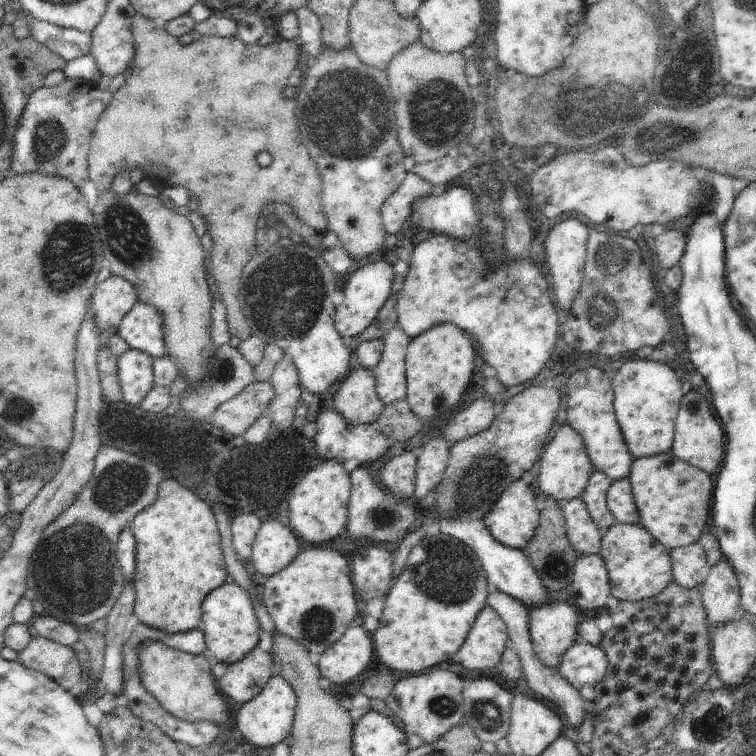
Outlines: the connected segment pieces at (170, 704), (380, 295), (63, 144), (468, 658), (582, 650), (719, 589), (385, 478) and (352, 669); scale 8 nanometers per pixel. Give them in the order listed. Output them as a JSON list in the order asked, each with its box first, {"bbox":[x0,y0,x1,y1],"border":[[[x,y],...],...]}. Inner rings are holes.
[{"bbox":[139,641,231,728],"border":[[[160,641],[143,642],[139,654],[139,675],[145,689],[167,710],[179,719],[196,722],[210,721],[220,728],[231,723],[228,704],[217,687],[210,662],[204,655],[195,655],[173,649]]]},{"bbox":[333,261,394,338],"border":[[[382,261],[365,265],[351,274],[344,285],[344,301],[333,315],[333,323],[336,324],[336,330],[342,336],[346,338],[358,336],[372,324],[382,305],[392,296],[394,275],[392,265]]]},{"bbox":[5,78,112,189],"border":[[[65,78],[57,86],[43,84],[37,88],[30,95],[18,121],[13,159],[8,172],[5,172],[6,177],[33,172],[60,175],[82,189],[89,180],[88,155],[94,127],[112,97],[108,89],[101,90],[96,84],[80,79]]]},{"bbox":[451,604,508,670],"border":[[[487,604],[476,617],[464,644],[451,656],[451,662],[462,664],[466,670],[486,670],[486,668],[496,667],[507,648],[508,639],[506,623],[494,608]]]},{"bbox":[558,643,607,691],"border":[[[574,643],[563,656],[558,667],[560,674],[577,691],[584,686],[593,686],[604,678],[607,669],[607,654],[597,645]]]},{"bbox":[700,557,741,625],"border":[[[722,557],[700,585],[701,599],[710,624],[725,625],[740,613],[741,592],[731,564]]]},{"bbox":[380,451,417,500],"border":[[[410,451],[394,457],[380,469],[380,480],[398,499],[412,500],[417,457]]]},{"bbox":[317,627,374,684],"border":[[[348,627],[344,636],[324,651],[317,664],[321,676],[334,684],[348,684],[364,672],[372,660],[374,645],[364,627]]]}]

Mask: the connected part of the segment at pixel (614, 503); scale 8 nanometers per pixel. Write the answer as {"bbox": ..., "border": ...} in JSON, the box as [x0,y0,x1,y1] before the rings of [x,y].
{"bbox":[607,477,640,523],"border":[[[629,477],[614,481],[607,492],[607,507],[618,523],[640,522]]]}

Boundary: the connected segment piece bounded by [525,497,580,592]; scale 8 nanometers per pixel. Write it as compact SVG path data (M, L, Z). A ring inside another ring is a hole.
M548 497L545 500L545 508L539 514L539 528L534 533L530 542L525 546L526 556L530 564L536 569L542 584L550 590L562 590L566 588L572 580L573 568L580 554L570 544L567 535L567 526L563 508L558 507L557 500Z

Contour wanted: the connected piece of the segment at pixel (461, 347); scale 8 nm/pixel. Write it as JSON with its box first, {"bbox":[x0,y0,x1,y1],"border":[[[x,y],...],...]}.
{"bbox":[405,323,480,418],"border":[[[442,323],[411,339],[405,356],[407,401],[419,417],[434,418],[450,412],[466,392],[480,360],[476,357],[471,336],[454,323]]]}

